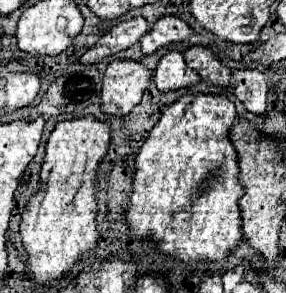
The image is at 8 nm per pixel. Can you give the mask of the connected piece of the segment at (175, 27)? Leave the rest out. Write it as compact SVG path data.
M164 16L154 24L154 28L150 32L146 32L142 36L142 40L140 40L142 54L152 56L162 46L186 42L190 38L190 34L192 34L192 30L184 20L180 20L176 16Z

